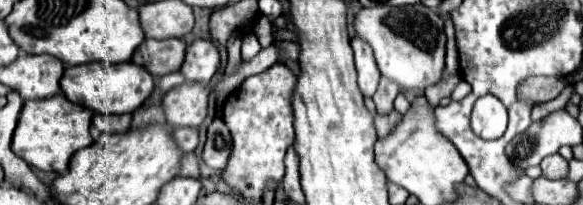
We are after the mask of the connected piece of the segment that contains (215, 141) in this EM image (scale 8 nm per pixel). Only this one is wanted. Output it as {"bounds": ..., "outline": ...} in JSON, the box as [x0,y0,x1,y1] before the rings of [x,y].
{"bounds":[203,119,231,171],"outline":[[[213,119],[207,129],[207,141],[203,149],[203,161],[215,171],[223,171],[231,153],[231,135],[223,119]]]}

